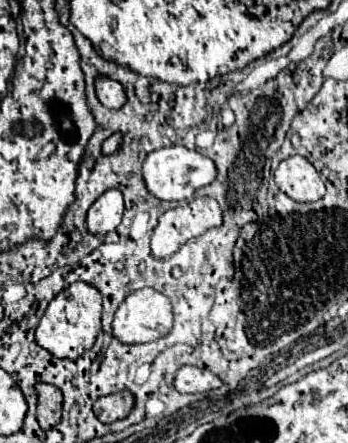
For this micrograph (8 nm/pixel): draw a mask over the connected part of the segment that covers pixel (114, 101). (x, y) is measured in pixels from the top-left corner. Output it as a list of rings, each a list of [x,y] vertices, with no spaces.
[[[108,77],[96,79],[95,91],[101,104],[108,109],[120,109],[126,103],[126,94],[122,85]]]

